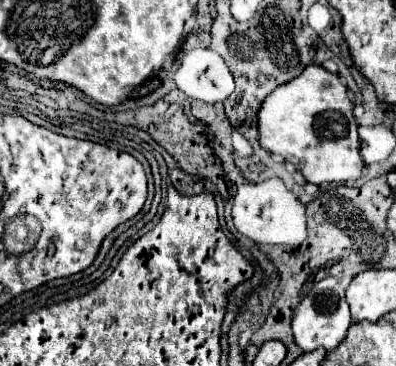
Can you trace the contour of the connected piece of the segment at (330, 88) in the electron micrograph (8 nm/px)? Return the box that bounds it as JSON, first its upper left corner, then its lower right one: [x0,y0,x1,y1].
[259,64,365,184]

